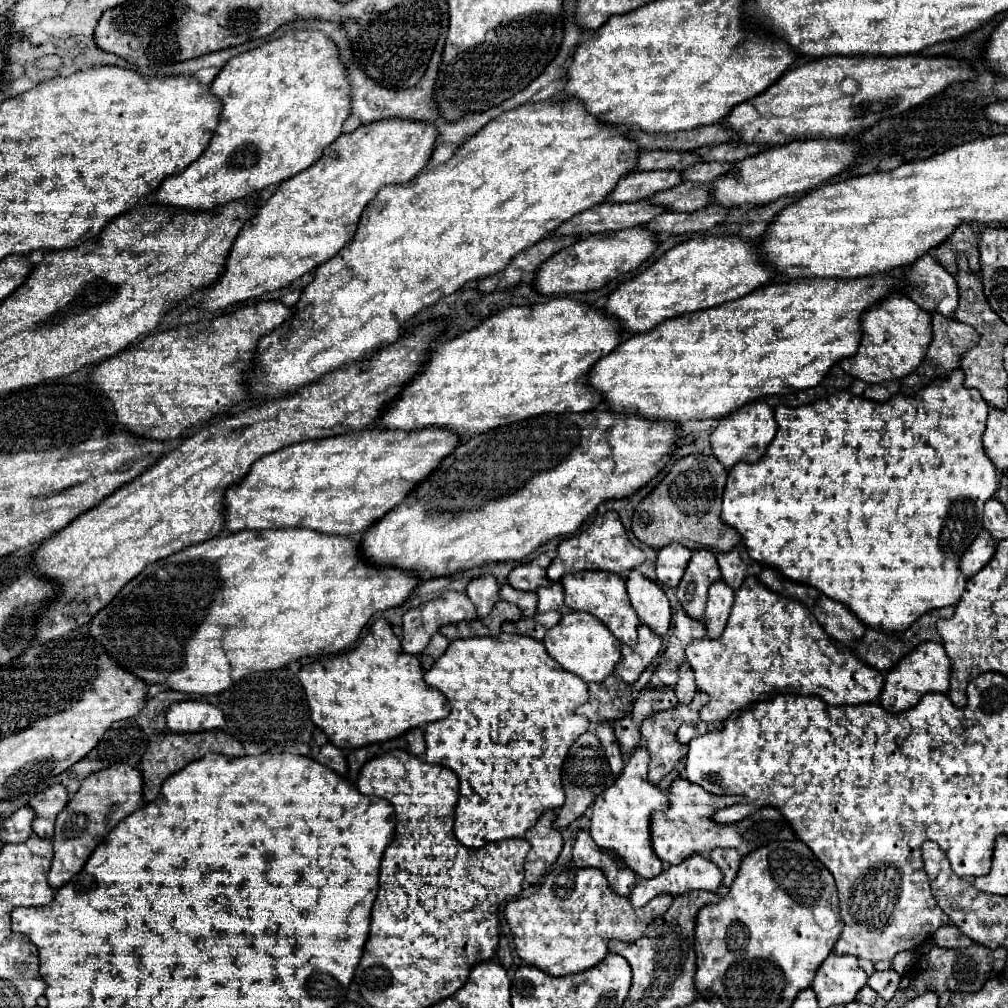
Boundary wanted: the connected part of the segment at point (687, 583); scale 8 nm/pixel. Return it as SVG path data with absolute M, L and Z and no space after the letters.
M708 549L694 551L682 581L676 587L676 597L688 617L698 621L702 619L708 599L708 587L720 579L720 567L716 563L714 553Z

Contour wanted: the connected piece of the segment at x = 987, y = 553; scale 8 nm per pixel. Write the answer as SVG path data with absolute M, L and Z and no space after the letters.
M982 531L960 561L962 573L966 577L976 575L976 571L980 571L992 559L994 551L996 551L996 539L988 531Z

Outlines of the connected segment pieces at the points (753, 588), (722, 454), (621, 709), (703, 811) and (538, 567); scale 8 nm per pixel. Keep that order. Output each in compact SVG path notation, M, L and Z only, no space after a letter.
M748 577L740 591L736 591L736 601L720 639L692 641L686 647L686 659L696 675L696 685L700 691L708 693L710 703L700 709L700 719L706 723L726 721L734 711L742 711L746 705L756 701L768 701L780 693L792 695L816 695L828 705L862 705L874 703L884 685L884 675L864 663L860 663L852 651L838 641L832 641L828 633L820 627L812 611L794 599L784 599L764 587L756 577Z
M752 401L746 403L744 407L740 407L738 411L730 413L728 417L720 419L720 425L712 431L710 435L710 445L712 445L712 453L714 457L726 467L732 469L736 463L746 461L746 463L756 463L762 455L764 449L770 445L770 441L776 435L776 419L774 419L774 411L764 403L764 401Z
M610 675L602 683L590 683L590 701L576 709L578 715L584 715L590 721L590 727L600 725L602 721L616 721L632 713L632 695L630 685Z
M678 777L670 787L670 807L666 811L656 811L650 817L650 841L652 841L654 853L662 861L670 865L678 865L694 853L708 855L716 847L732 847L736 851L742 851L740 855L748 855L750 851L762 847L764 841L796 839L790 825L774 807L762 807L740 823L720 825L720 823L714 823L710 817L716 809L722 809L722 807L726 807L724 797L708 795L702 787Z
M542 553L534 561L514 567L512 573L508 575L508 583L512 587L516 587L518 591L536 591L538 587L548 585L550 581L546 577L546 569L548 569L550 561L552 559L546 553Z

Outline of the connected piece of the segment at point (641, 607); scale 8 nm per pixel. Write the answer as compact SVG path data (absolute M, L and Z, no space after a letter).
M630 571L626 579L628 595L640 621L664 637L670 629L670 603L662 587L646 579L640 571Z

